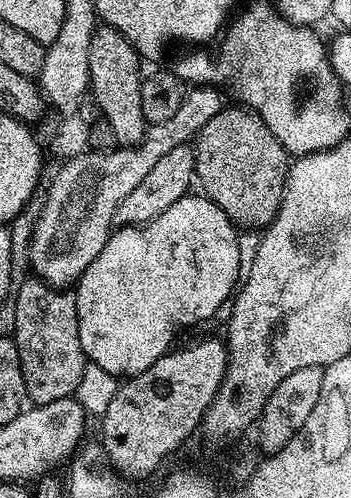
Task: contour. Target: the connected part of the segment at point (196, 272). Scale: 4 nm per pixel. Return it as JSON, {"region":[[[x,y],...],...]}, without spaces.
{"region":[[[202,194],[182,196],[147,224],[116,227],[74,289],[81,350],[88,361],[116,378],[136,376],[174,345],[175,332],[214,317],[221,302],[232,299],[241,280],[239,237],[231,219]]]}

